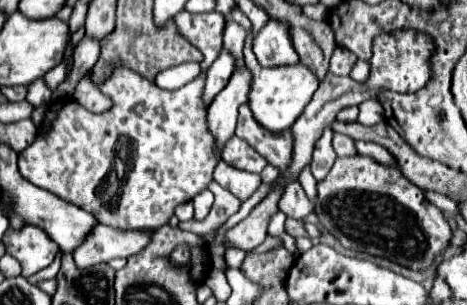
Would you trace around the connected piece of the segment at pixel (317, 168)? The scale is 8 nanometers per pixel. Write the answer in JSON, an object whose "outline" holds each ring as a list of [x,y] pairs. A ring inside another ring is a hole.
{"outline":[[[326,128],[326,132],[322,134],[322,138],[318,140],[318,144],[314,148],[314,158],[312,158],[312,164],[310,164],[312,176],[316,180],[322,180],[330,172],[336,158],[338,156],[336,156],[336,152],[332,148],[332,130]]]}

